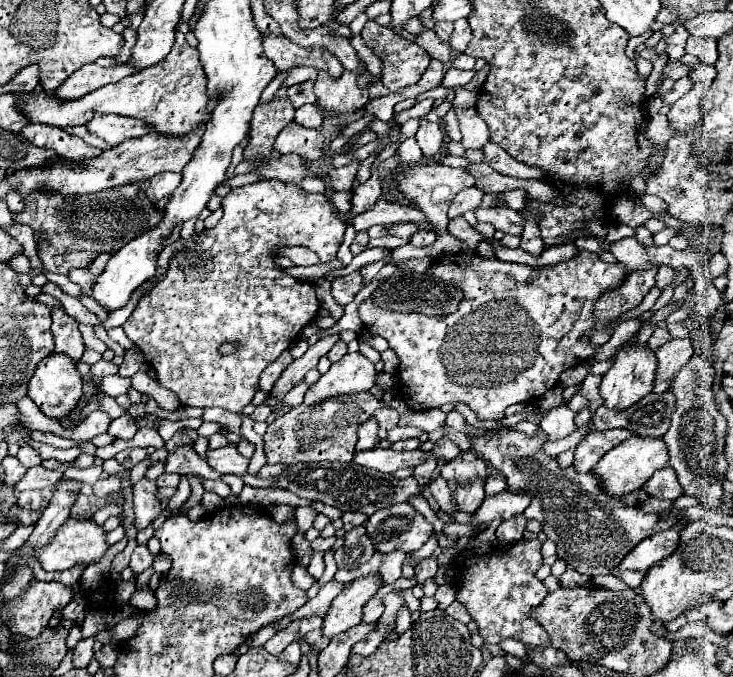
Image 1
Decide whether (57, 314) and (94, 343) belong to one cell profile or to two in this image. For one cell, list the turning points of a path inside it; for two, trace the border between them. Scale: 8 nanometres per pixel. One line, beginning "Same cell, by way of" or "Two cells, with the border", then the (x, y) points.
Two cells, with the border (79, 324), (79, 331), (81, 332), (85, 349)

